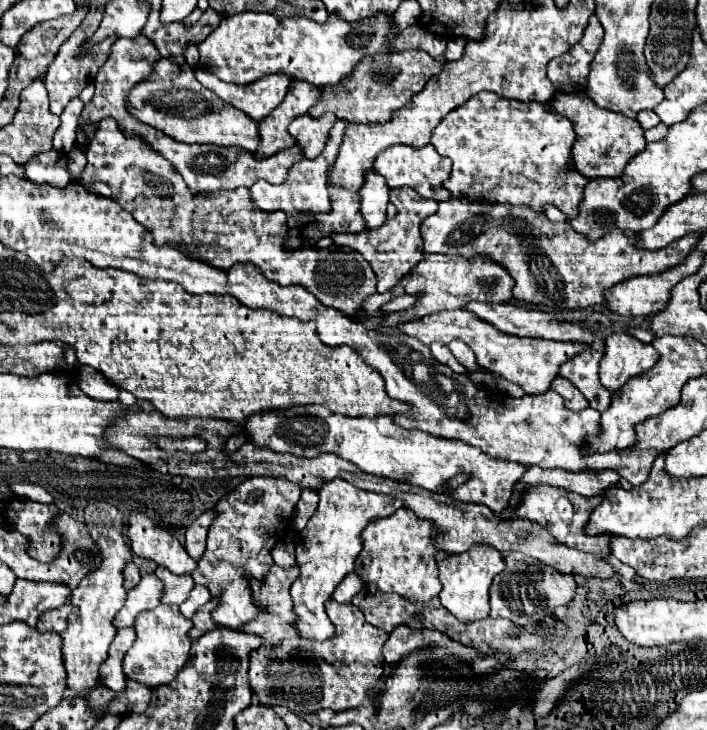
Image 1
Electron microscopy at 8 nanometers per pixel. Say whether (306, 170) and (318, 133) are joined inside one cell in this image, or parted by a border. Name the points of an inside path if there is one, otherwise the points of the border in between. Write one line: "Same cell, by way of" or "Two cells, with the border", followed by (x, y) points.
Two cells, with the border (305, 157), (314, 159), (322, 153), (330, 137), (330, 130), (334, 127), (337, 119)

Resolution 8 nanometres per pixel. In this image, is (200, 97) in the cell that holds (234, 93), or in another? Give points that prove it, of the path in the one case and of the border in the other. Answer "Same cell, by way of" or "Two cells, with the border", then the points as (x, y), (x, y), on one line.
Two cells, with the border (195, 69), (196, 78), (204, 88), (211, 90), (218, 98), (222, 99), (222, 102), (241, 110), (259, 123)

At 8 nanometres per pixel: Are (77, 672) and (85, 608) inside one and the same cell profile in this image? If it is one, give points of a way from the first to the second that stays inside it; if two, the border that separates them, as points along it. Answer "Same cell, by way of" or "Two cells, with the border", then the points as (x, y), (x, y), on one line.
Same cell, by way of (77, 662), (95, 647)

